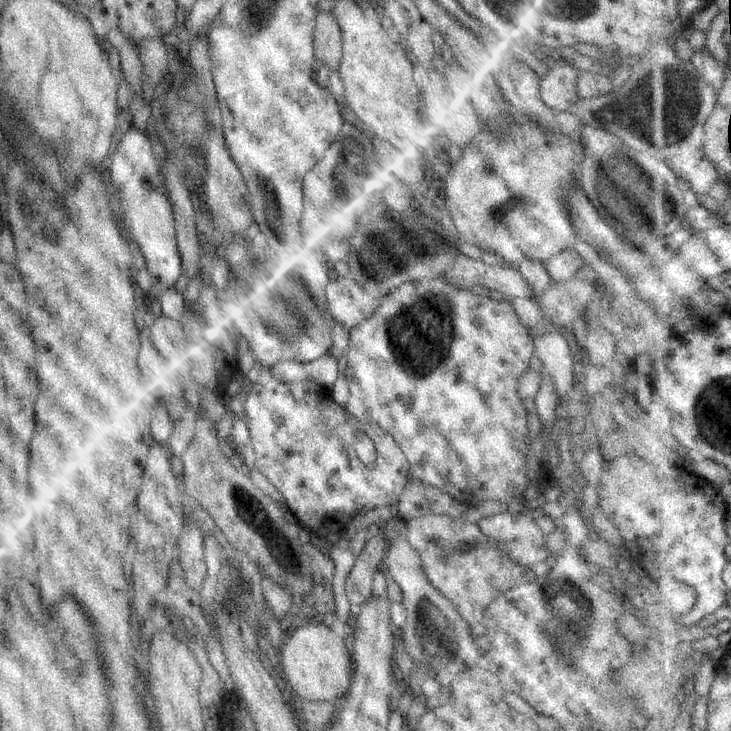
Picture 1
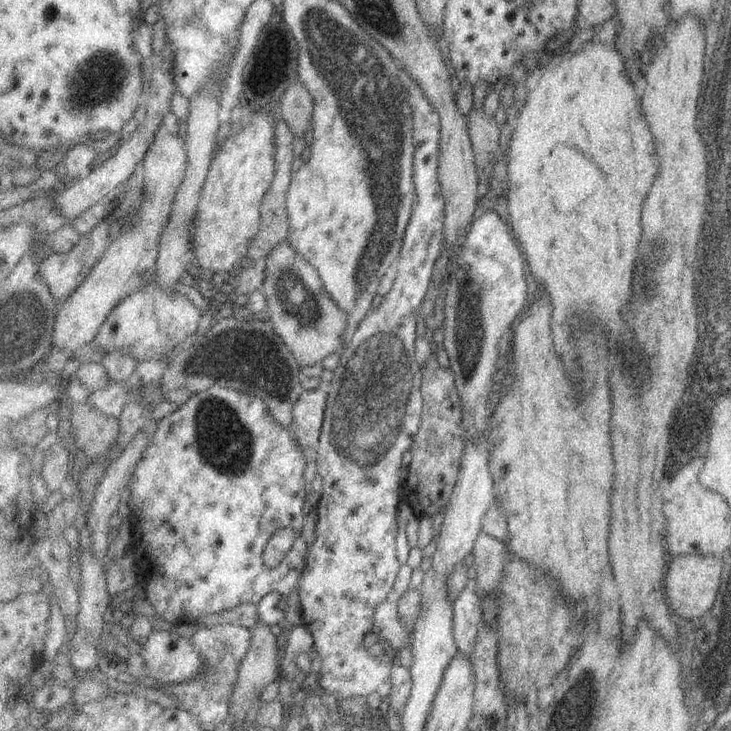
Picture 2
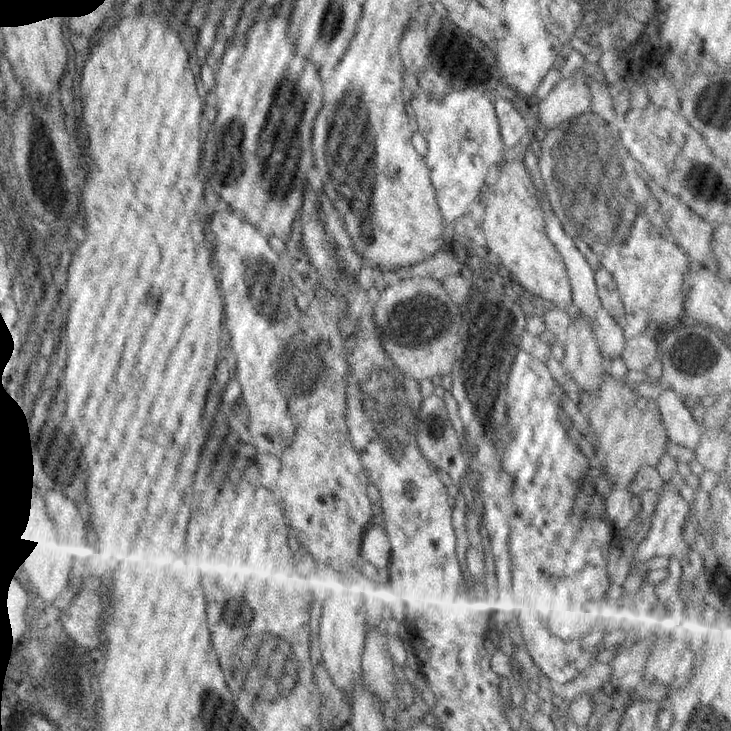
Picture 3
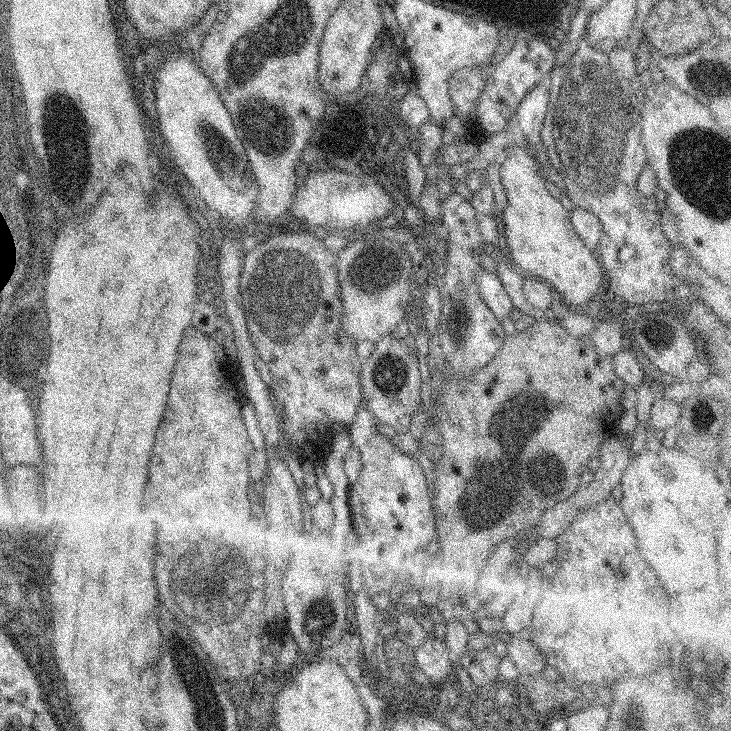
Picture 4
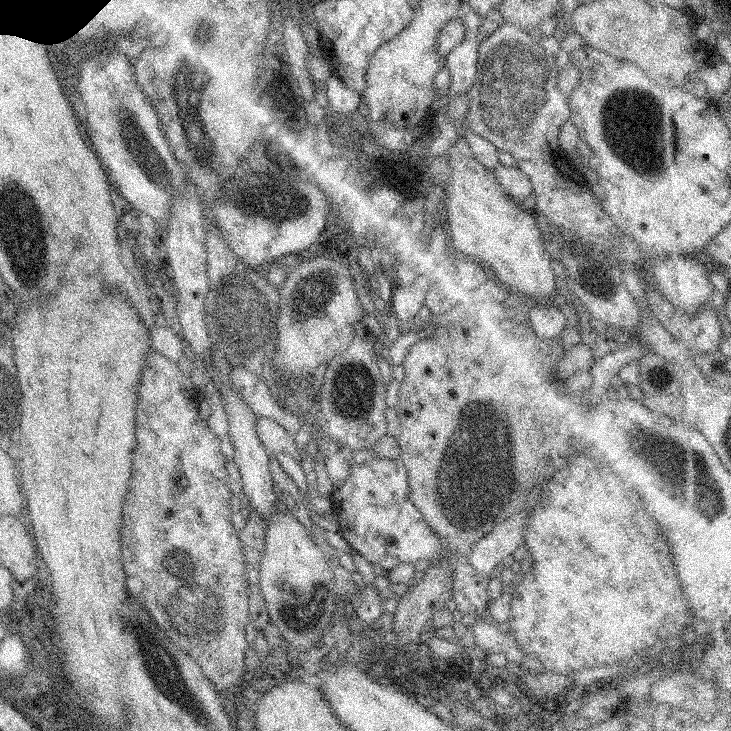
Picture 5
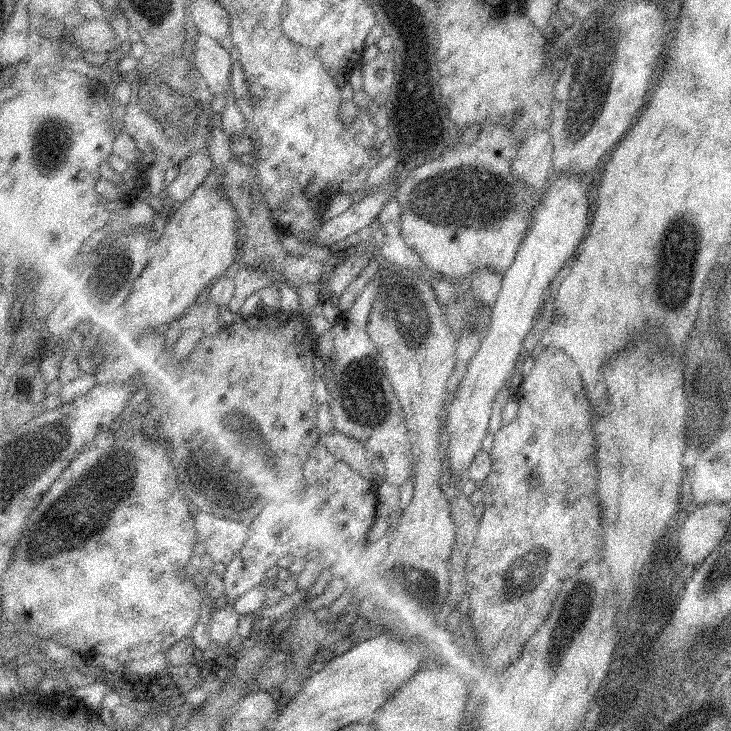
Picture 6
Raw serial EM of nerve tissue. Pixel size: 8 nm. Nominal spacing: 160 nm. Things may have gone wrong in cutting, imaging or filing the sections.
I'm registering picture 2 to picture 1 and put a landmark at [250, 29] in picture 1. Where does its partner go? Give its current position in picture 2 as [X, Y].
[377, 120]

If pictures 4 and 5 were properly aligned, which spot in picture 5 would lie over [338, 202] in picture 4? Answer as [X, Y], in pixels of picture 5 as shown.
[287, 218]

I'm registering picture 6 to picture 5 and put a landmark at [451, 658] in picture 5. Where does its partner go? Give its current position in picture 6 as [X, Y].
[253, 645]

